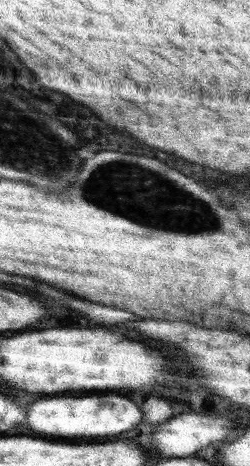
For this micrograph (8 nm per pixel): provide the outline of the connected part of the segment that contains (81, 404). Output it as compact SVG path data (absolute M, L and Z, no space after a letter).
M58 396L31 404L28 409L28 426L31 432L44 432L50 436L112 436L134 428L142 420L142 411L128 396Z

